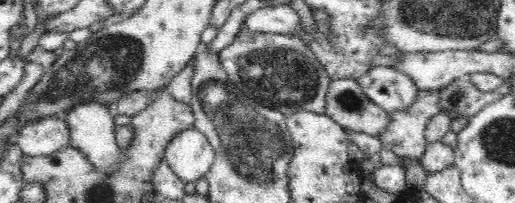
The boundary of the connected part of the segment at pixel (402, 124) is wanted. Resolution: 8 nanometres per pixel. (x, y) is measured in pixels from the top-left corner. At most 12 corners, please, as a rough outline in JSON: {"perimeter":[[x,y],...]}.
{"perimeter":[[418,90],[390,114],[380,142],[400,159],[422,161],[425,130],[442,111],[438,90]]}

